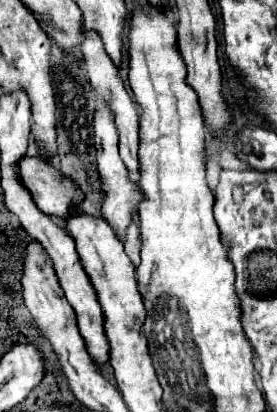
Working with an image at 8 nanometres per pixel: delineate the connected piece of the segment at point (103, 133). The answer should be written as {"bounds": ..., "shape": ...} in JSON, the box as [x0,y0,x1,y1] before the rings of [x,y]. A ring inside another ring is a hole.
{"bounds":[94,106,142,240],"shape":[[[100,106],[94,118],[94,138],[96,138],[96,158],[98,158],[98,170],[100,170],[100,178],[106,190],[106,200],[102,206],[102,216],[110,222],[110,226],[116,230],[116,234],[120,236],[120,240],[124,240],[124,232],[130,224],[130,212],[134,206],[138,206],[138,202],[142,200],[142,194],[138,190],[136,184],[130,184],[126,178],[126,166],[118,154],[118,132],[112,120],[112,112],[108,110],[108,106]]]}

